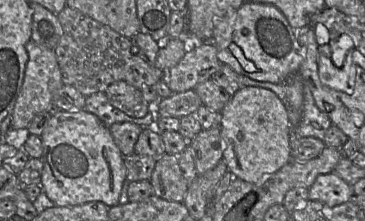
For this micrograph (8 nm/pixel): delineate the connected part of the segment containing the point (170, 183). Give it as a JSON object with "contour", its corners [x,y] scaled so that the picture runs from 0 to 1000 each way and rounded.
{"contour":[[[452,692],[430,719],[408,819],[430,891],[471,914],[504,914],[515,833],[485,701]]]}

